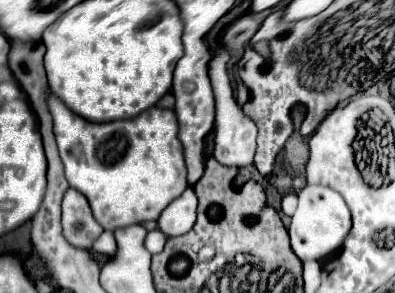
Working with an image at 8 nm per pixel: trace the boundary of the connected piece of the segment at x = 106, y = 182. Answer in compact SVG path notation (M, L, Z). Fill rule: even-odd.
M50 89L46 103L54 119L54 135L58 141L62 163L66 167L66 179L70 187L78 189L88 197L92 213L104 229L114 231L116 227L128 227L142 221L156 221L162 209L188 187L184 147L178 139L178 119L172 109L150 107L134 119L92 123L70 111Z

